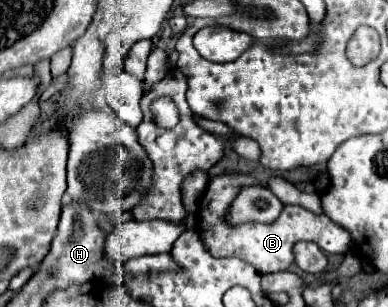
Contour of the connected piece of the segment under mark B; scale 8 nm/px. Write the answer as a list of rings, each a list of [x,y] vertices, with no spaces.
[[[233,173],[233,175],[217,175],[209,181],[205,195],[201,197],[195,213],[195,231],[199,233],[205,249],[213,257],[239,257],[245,263],[251,263],[257,273],[277,273],[287,271],[293,265],[293,245],[297,241],[313,241],[317,243],[325,253],[337,253],[345,255],[351,245],[351,235],[333,223],[327,215],[315,215],[303,207],[289,205],[281,211],[281,215],[273,223],[239,223],[231,225],[227,221],[227,211],[233,203],[233,199],[239,195],[244,186],[257,185],[255,175],[251,173]]]

